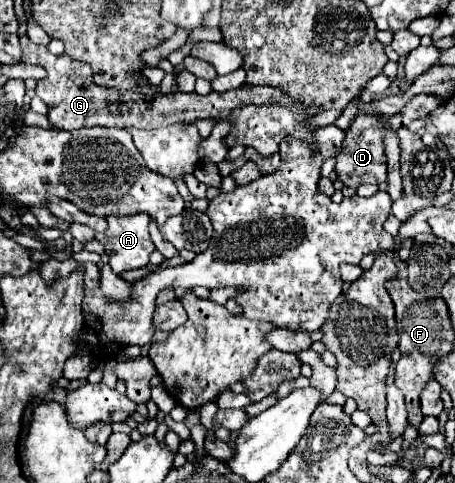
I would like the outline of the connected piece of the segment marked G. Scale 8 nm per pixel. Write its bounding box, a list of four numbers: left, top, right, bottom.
[21,35,323,131]

